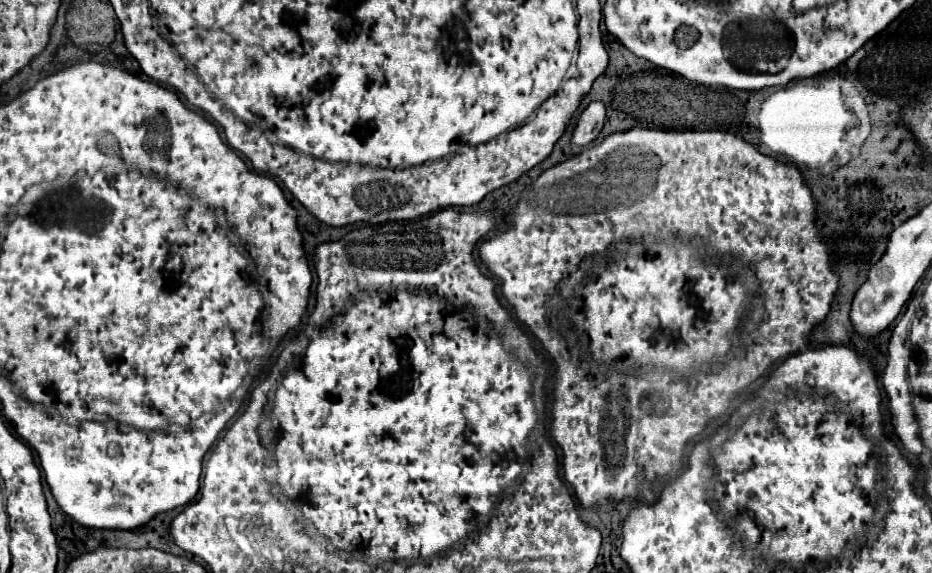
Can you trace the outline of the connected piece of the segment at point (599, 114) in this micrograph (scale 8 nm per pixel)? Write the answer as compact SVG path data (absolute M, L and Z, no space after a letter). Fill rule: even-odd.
M591 102L575 118L575 130L573 130L571 142L577 146L589 146L599 136L603 122L605 122L605 104L603 102Z

